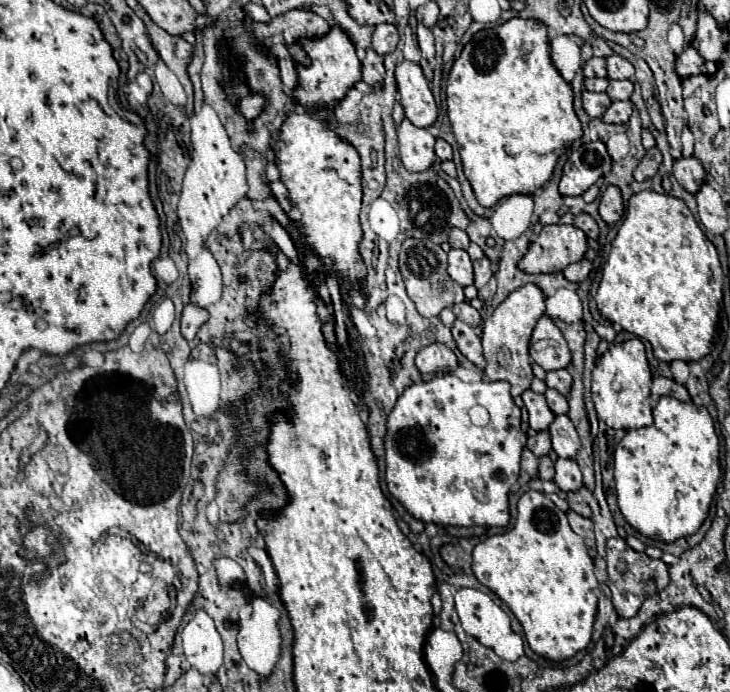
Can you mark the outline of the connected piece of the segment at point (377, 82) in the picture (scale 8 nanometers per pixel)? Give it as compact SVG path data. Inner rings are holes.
M367 49L367 57L363 59L363 79L371 83L373 87L381 87L383 77L385 77L385 67L383 67L383 57L375 53L373 49Z

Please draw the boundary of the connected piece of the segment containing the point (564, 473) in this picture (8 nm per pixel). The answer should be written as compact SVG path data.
M557 459L555 461L555 483L561 491L577 491L583 485L581 469L575 459Z

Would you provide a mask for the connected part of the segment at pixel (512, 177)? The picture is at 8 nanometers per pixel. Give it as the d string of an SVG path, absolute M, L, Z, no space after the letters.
M511 17L501 25L475 33L463 47L459 59L455 59L445 91L447 115L459 143L463 171L483 207L495 205L501 197L513 193L533 193L543 187L551 179L557 159L575 139L581 139L583 135L581 123L573 111L573 89L555 69L547 27L543 27L537 19Z

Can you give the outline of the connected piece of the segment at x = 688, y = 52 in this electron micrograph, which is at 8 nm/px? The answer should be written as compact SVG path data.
M687 45L683 49L683 53L677 55L677 73L679 73L679 77L689 77L689 75L701 73L701 65L703 65L703 57L699 55L699 51L693 45Z

